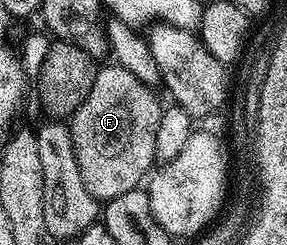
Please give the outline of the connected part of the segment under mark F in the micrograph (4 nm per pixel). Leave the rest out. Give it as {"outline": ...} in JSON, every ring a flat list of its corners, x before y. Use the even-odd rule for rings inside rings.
{"outline":[[116,65,103,66,96,68,91,91,68,124,83,185,98,201,138,190,146,182,157,159,155,133,159,133,163,110,163,103,157,100,158,92,139,81,135,73]]}

